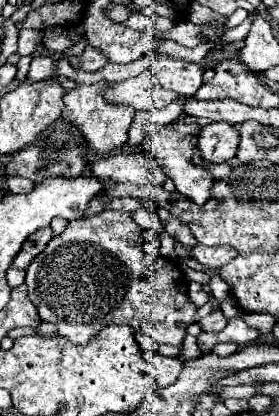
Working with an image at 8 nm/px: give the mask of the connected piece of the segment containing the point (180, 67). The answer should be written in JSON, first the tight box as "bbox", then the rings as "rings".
{"bbox":[152,59,204,95],"rings":[[[156,59],[152,67],[160,85],[176,91],[178,95],[194,95],[202,85],[204,67],[198,63],[186,63],[182,59]]]}

